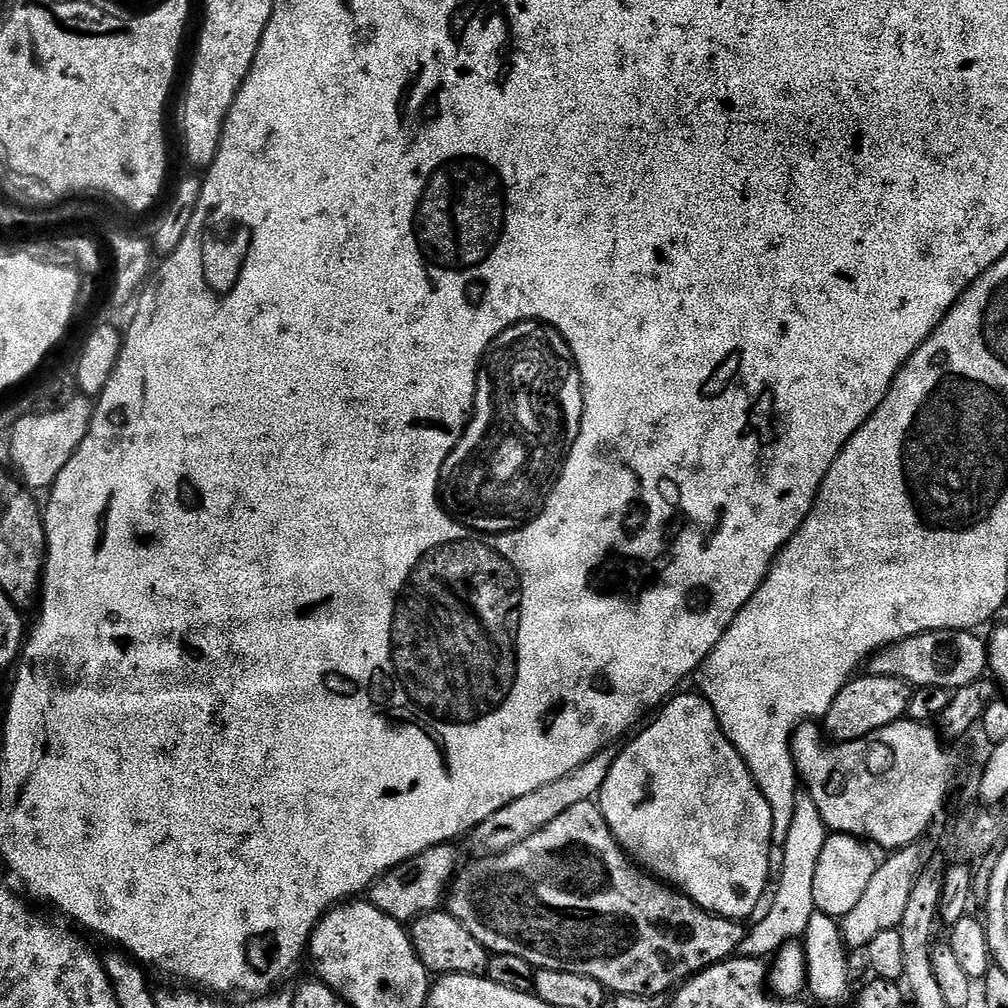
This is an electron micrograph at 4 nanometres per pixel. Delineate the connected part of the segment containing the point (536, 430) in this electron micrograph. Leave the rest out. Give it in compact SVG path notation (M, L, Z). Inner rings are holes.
M523 320L504 331L504 340L496 344L496 348L488 350L488 356L484 360L484 376L480 376L480 412L476 412L476 424L472 424L472 432L464 436L464 444L456 448L456 456L448 456L440 471L440 499L443 507L449 513L457 516L459 523L466 528L472 528L475 532L487 532L499 534L501 532L514 532L523 528L529 520L533 519L543 508L552 488L560 479L560 471L564 468L564 461L568 459L568 451L578 438L578 430L582 422L582 406L584 405L584 392L580 389L580 371L576 369L576 361L572 359L570 346L562 338L562 334L556 328L544 323L543 320Z

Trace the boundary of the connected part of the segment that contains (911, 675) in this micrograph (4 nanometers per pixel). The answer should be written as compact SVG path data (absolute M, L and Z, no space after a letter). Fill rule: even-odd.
M938 630L914 634L902 642L880 648L866 661L866 672L870 676L898 678L913 689L922 687L942 687L955 690L970 686L976 680L985 679L989 671L988 645L976 637L972 630Z

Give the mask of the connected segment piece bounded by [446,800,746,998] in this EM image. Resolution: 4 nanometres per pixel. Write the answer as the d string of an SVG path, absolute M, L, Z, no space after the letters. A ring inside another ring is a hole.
M591 800L578 802L578 806L566 810L562 818L554 818L550 826L530 834L530 838L518 842L518 846L499 852L496 856L476 859L480 860L466 865L465 868L463 865L459 869L458 875L453 879L446 893L446 908L454 918L458 918L458 922L466 926L466 930L470 930L470 934L474 934L474 938L478 938L478 942L482 942L482 946L487 948L489 953L518 954L518 958L526 958L526 962L530 962L537 970L549 968L566 970L570 974L586 974L590 978L598 978L598 982L602 982L602 986L612 994L663 997L664 992L671 993L677 985L688 977L695 976L702 969L712 964L720 964L723 960L737 955L746 933L743 923L728 920L725 916L713 916L705 908L699 908L690 897L673 890L669 885L657 880L655 876L633 863L628 853L616 843L606 818L600 813L599 803Z

